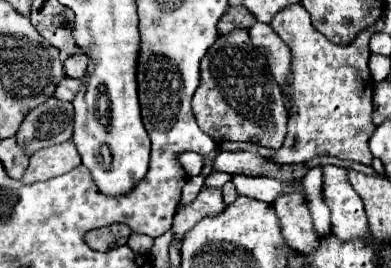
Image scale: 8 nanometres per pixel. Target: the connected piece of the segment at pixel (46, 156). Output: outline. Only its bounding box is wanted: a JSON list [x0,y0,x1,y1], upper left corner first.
[22,143,80,185]

